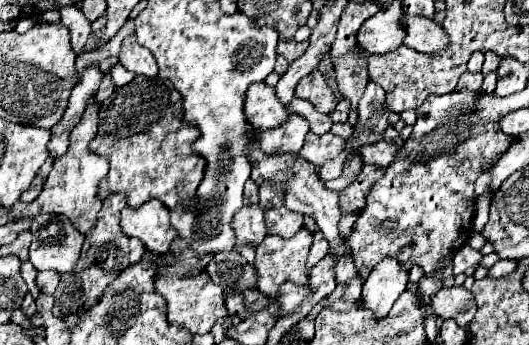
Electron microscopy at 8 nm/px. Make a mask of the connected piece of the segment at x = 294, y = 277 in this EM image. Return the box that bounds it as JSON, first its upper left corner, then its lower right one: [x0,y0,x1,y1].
[255,228,313,298]

